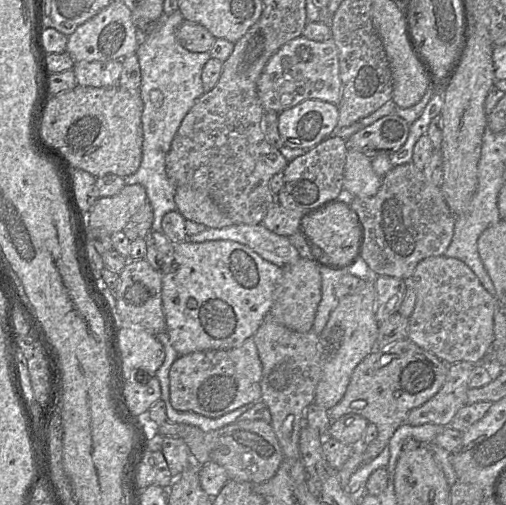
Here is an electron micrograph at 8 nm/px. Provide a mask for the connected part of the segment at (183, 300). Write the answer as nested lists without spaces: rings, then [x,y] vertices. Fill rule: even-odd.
[[[234,241],[172,242],[176,269],[162,273],[162,304],[168,340],[178,355],[226,350],[253,338],[281,279],[277,265]]]

